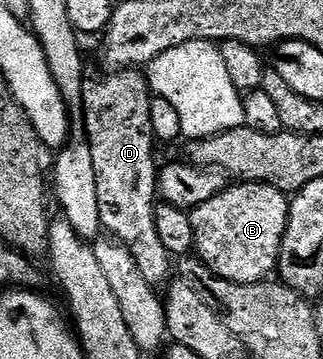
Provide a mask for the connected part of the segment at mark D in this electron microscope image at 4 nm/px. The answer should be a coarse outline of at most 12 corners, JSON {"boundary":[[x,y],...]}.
{"boundary":[[83,83],[102,229],[162,287],[152,86]]}

